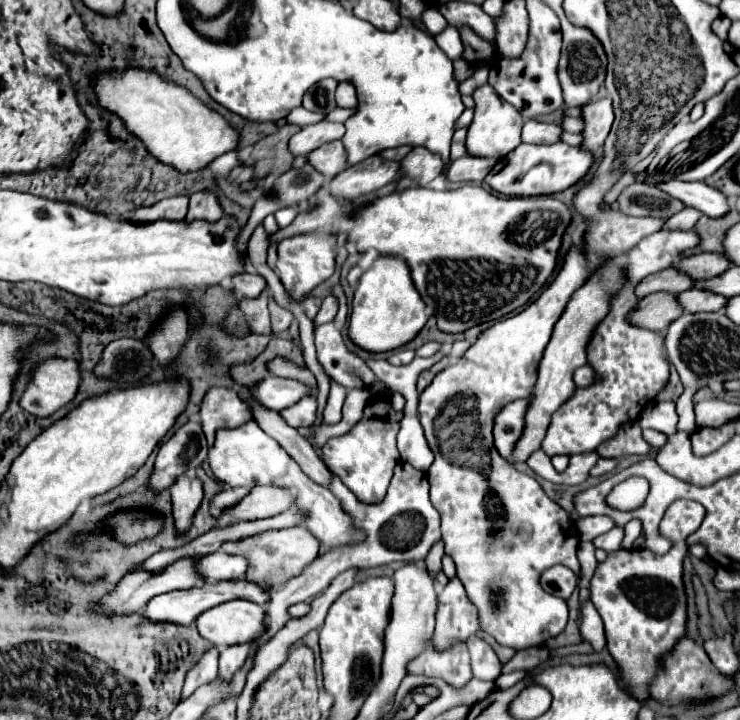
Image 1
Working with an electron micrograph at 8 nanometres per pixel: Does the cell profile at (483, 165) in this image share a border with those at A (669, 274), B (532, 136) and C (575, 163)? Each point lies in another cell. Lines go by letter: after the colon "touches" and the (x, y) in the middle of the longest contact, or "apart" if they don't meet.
A: apart
B: apart
C: touches (490, 170)

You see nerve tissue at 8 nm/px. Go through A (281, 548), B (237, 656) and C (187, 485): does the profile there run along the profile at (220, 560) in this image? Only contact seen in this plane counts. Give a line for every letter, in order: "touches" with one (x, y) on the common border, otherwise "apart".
A: touches (240, 556)
B: apart
C: apart

